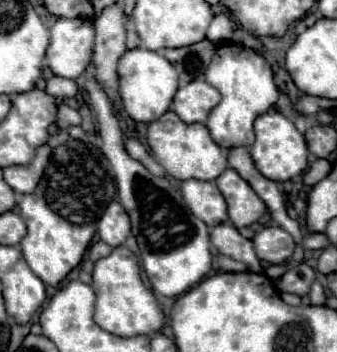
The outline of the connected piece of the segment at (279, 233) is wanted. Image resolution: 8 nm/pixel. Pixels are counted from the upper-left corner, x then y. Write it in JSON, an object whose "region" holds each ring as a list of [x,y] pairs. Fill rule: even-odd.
{"region":[[[280,226],[262,228],[260,232],[256,232],[252,242],[254,242],[256,256],[260,260],[266,260],[268,264],[288,262],[292,258],[292,254],[294,254],[294,248],[296,248],[292,236]]]}

